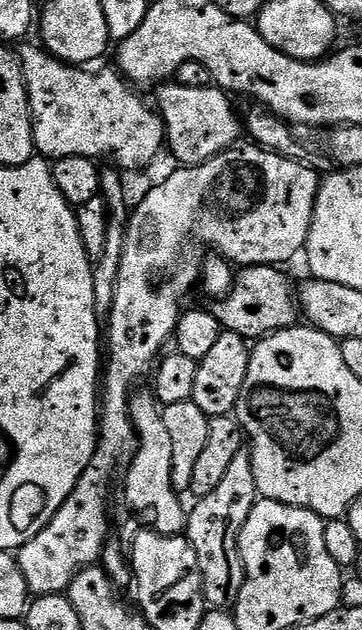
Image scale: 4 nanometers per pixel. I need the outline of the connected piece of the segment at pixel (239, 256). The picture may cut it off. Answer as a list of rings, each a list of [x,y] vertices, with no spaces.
[[[237,144],[232,149],[222,152],[218,156],[214,156],[210,160],[206,160],[197,166],[189,166],[187,168],[176,168],[169,178],[164,178],[140,203],[135,203],[134,209],[131,211],[127,227],[124,232],[124,251],[122,252],[122,264],[118,268],[118,280],[114,286],[114,304],[112,311],[106,315],[106,369],[102,374],[102,413],[98,418],[98,441],[96,451],[92,457],[92,465],[86,468],[86,472],[82,472],[82,476],[78,480],[78,484],[74,488],[74,492],[70,492],[70,496],[62,504],[62,508],[58,508],[58,512],[54,516],[54,520],[50,520],[50,524],[46,524],[46,528],[42,528],[42,532],[38,532],[38,536],[34,536],[34,540],[30,540],[24,546],[21,546],[18,551],[18,561],[22,568],[22,576],[26,576],[26,584],[28,585],[28,593],[32,596],[43,596],[45,594],[64,594],[68,586],[74,580],[74,576],[79,570],[84,570],[87,566],[97,565],[101,561],[105,546],[110,541],[108,535],[108,497],[112,494],[112,477],[116,474],[116,469],[125,461],[126,455],[133,449],[136,440],[136,429],[132,427],[132,417],[128,411],[130,395],[137,389],[138,384],[144,377],[151,375],[154,370],[154,363],[161,357],[164,345],[173,341],[176,333],[176,325],[182,313],[182,305],[180,301],[191,292],[200,280],[200,264],[202,261],[201,251],[192,250],[192,242],[197,242],[200,246],[208,246],[209,251],[221,254],[223,258],[235,264],[237,267],[245,266],[275,266],[279,267],[280,262],[288,262],[296,253],[303,251],[308,245],[308,233],[310,232],[310,224],[314,216],[314,204],[316,197],[320,191],[322,181],[321,175],[312,167],[304,165],[302,162],[295,162],[292,158],[283,158],[281,154],[275,154],[272,150],[266,150],[262,146],[255,144]]]

